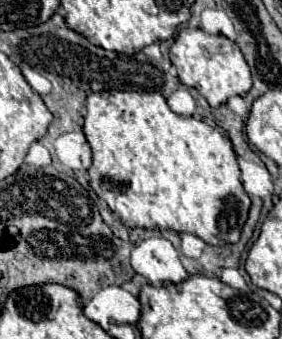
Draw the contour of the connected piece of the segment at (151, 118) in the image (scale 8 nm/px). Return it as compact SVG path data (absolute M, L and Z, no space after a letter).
M115 90L87 96L83 130L93 152L89 184L125 226L189 232L213 246L239 240L251 202L239 178L239 164L231 140L221 126L209 126L193 116L185 118L171 112L159 92L139 94Z

